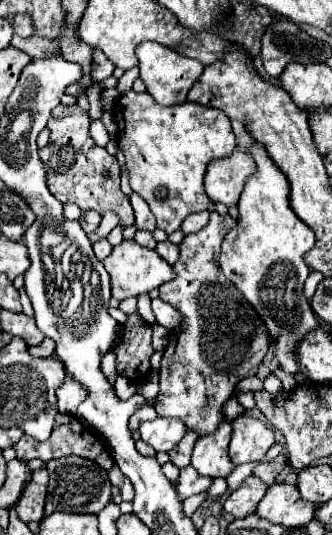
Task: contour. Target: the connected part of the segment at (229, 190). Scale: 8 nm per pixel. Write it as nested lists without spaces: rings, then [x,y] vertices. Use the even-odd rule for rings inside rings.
[[[235,148],[233,154],[229,158],[217,158],[213,160],[209,166],[207,166],[207,172],[205,172],[205,190],[207,190],[207,196],[213,200],[213,202],[223,202],[225,206],[231,206],[231,204],[237,204],[239,202],[239,196],[243,192],[243,186],[247,182],[247,178],[257,170],[257,164],[253,162],[253,158],[249,158],[249,154],[241,148]]]

